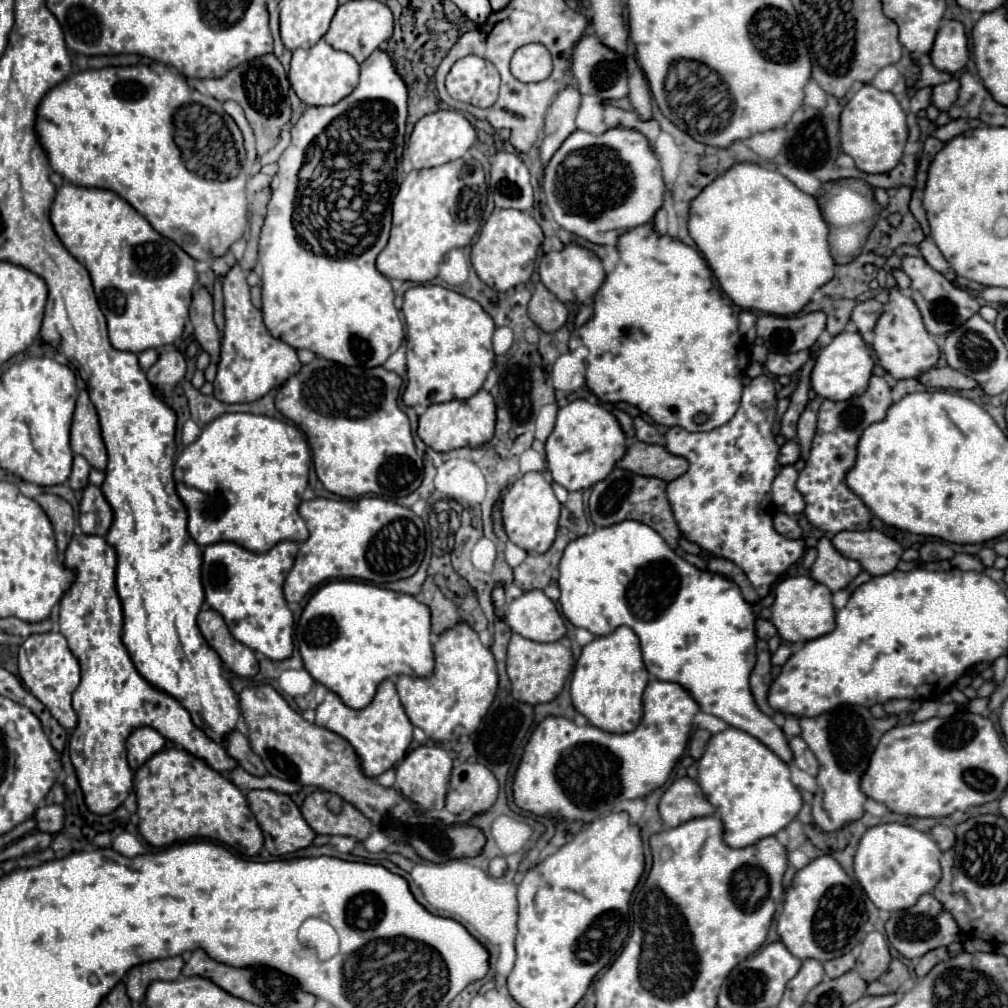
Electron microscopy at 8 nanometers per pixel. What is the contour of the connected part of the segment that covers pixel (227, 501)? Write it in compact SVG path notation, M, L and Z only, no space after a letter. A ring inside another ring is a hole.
M226 413L218 417L204 427L202 435L192 445L180 451L174 465L176 491L188 513L190 537L200 547L232 541L252 553L266 553L280 541L304 543L308 539L308 529L298 513L298 505L308 487L308 469L310 447L296 425L254 413ZM192 491L204 493L204 501L196 503Z

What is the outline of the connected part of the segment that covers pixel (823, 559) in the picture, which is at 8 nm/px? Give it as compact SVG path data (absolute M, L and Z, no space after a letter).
M822 537L816 545L818 557L810 569L812 577L826 585L830 591L840 591L850 585L850 581L862 571L860 563L836 553L828 537Z

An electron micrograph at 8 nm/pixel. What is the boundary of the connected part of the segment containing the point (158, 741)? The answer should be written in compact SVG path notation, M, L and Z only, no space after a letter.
M138 727L132 731L132 735L126 739L126 749L128 749L128 763L132 769L138 769L164 747L164 737L158 735L156 729L152 727Z

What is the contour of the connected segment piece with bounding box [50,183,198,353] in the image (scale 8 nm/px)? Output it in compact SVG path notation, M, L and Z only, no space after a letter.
M64 183L56 193L50 221L64 247L88 269L94 293L98 297L98 305L108 323L110 343L116 349L142 353L152 347L172 345L180 339L188 321L192 291L198 281L194 259L188 253L184 253L174 241L156 233L128 201L108 189L88 189Z

